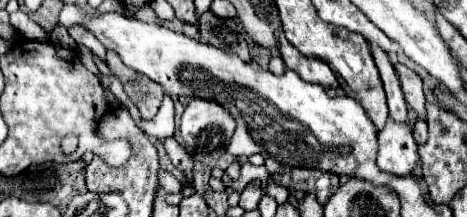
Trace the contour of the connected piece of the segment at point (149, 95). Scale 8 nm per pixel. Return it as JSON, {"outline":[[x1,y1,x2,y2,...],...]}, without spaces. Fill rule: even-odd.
{"outline":[[107,50,107,58,105,58,109,70,121,80,125,94,131,98,131,102,139,108,141,118,143,120,151,120,155,118,159,104,165,96,163,88,155,82,151,82,149,78,143,78,143,74,131,70,129,66,123,64,123,60,119,58,119,54,115,54,113,50]]}

